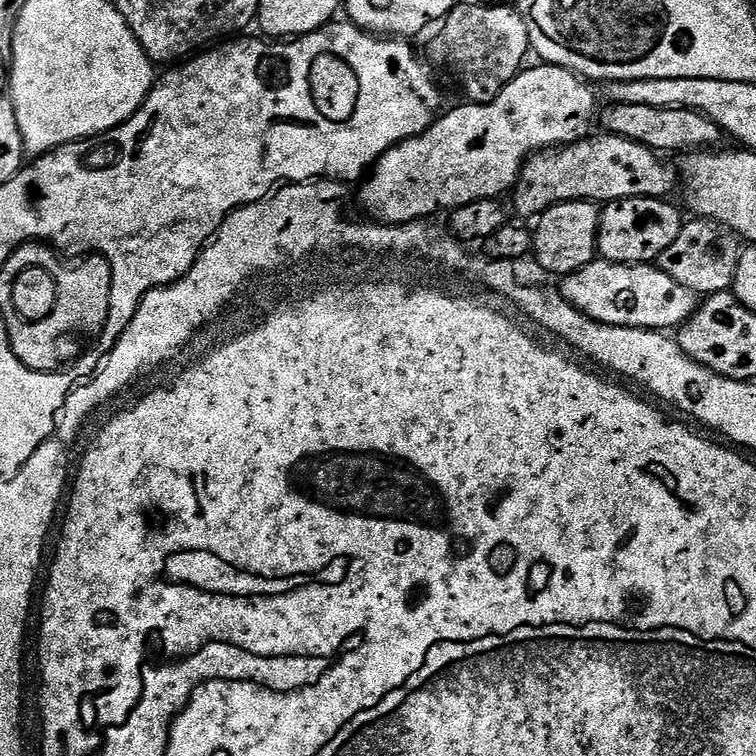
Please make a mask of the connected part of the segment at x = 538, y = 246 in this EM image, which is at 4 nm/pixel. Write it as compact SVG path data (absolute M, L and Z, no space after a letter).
M567 200L565 204L556 204L541 212L535 221L533 244L534 257L548 272L553 272L556 278L569 276L585 268L592 260L597 259L596 239L598 238L598 226L600 225L600 208L590 200Z

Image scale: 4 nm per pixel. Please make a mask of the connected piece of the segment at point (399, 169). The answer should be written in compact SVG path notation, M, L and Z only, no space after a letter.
M543 62L537 63L537 65L537 68L528 66L520 71L489 104L463 102L464 104L458 105L457 108L450 109L448 113L445 111L443 114L437 115L436 121L422 134L412 136L409 140L402 140L400 143L387 148L379 160L376 161L367 179L359 185L359 187L361 186L360 200L364 203L365 210L372 215L369 217L384 226L399 226L401 224L427 221L427 216L432 216L435 212L445 211L444 213L447 213L451 209L461 208L470 202L494 200L503 197L503 192L504 195L511 193L515 187L516 180L520 177L520 170L523 168L525 160L527 160L532 153L543 152L545 148L558 148L565 144L573 144L575 140L585 139L585 137L593 131L592 119L594 119L595 116L597 119L598 116L598 108L596 112L596 96L592 93L593 85L589 83L589 81L581 78L577 73L570 71L569 68L563 68L557 64L545 64Z

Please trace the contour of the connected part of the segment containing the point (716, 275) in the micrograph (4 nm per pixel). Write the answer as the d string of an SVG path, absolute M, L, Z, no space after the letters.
M692 218L685 223L684 229L662 250L658 267L674 282L682 282L697 297L707 298L716 292L731 289L734 274L738 270L738 258L742 251L742 241L736 233L724 228L718 222L703 218Z

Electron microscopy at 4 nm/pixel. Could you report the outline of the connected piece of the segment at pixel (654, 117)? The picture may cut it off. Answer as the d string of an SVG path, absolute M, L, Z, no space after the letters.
M612 102L608 109L603 109L602 120L604 116L605 133L621 136L622 138L630 138L634 142L644 144L648 148L653 148L658 154L664 152L680 152L679 154L687 154L693 150L708 150L716 144L722 137L722 129L702 112L695 112L689 108L663 108L662 106L642 106L641 104L621 104Z

